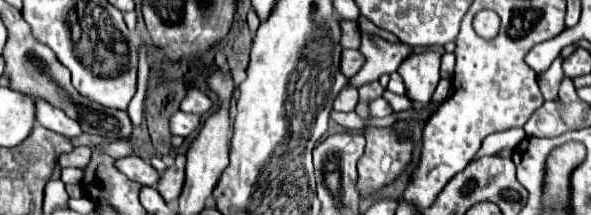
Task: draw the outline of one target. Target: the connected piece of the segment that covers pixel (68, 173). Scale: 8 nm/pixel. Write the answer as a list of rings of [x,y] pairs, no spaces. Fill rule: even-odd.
[[[63,168],[61,170],[60,179],[65,184],[80,184],[83,178],[83,173],[80,169],[77,168]]]

